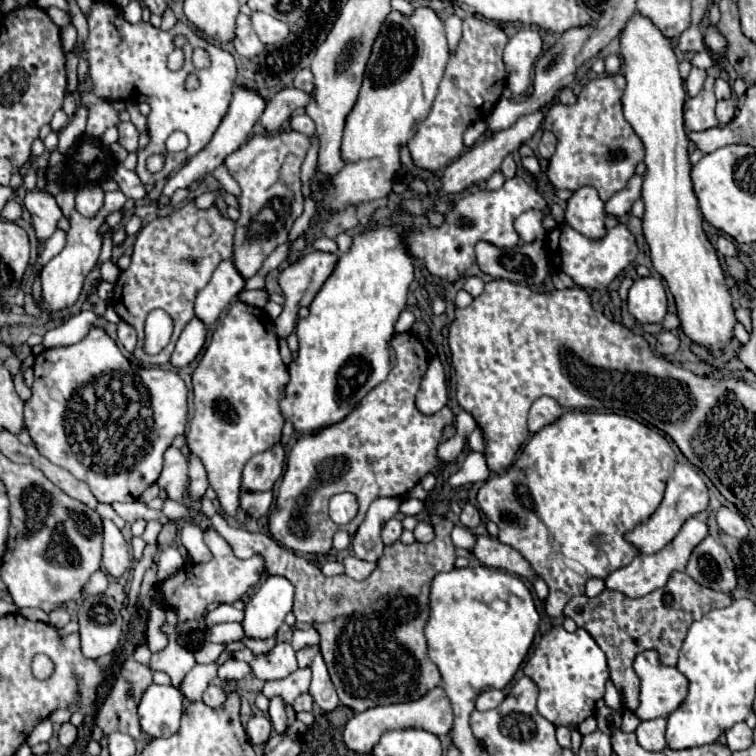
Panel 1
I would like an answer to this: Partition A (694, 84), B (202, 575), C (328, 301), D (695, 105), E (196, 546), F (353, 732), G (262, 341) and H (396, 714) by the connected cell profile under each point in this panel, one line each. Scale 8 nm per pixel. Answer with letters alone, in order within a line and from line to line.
A
B
C
D
E
F H
G

